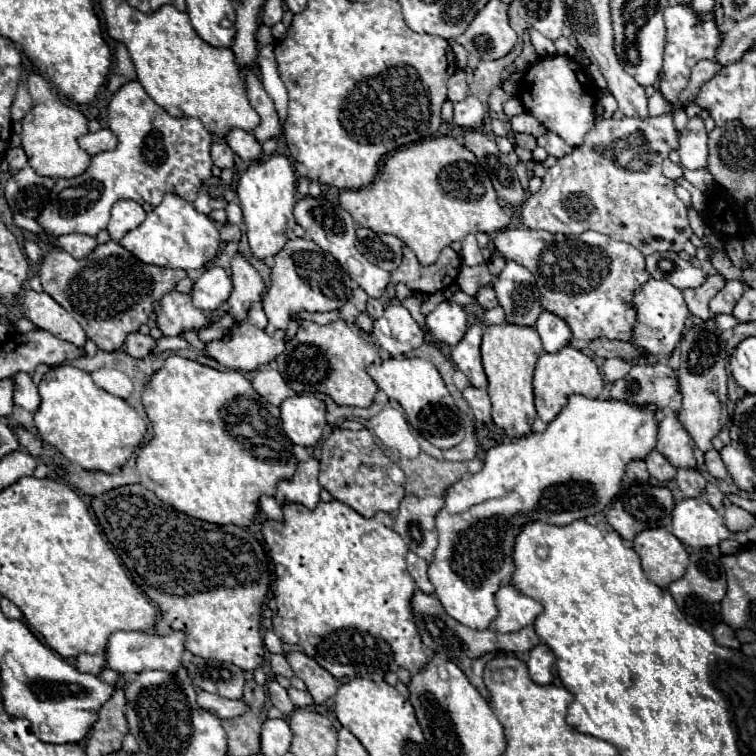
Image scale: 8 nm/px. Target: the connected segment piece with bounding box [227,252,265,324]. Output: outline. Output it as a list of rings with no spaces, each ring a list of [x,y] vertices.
[[[239,252],[233,256],[231,262],[231,280],[233,280],[233,292],[227,300],[227,306],[235,318],[235,324],[239,324],[241,320],[245,320],[251,302],[261,300],[265,284],[259,272]]]

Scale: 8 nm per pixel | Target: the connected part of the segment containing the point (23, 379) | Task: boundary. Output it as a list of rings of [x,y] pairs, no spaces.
[[[17,372],[13,376],[13,400],[17,406],[35,412],[39,406],[39,394],[37,394],[37,384],[31,380],[29,374]]]

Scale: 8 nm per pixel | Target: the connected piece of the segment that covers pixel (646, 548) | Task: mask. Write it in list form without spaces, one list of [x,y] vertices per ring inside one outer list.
[[[665,528],[639,532],[633,540],[633,550],[641,558],[645,576],[661,588],[679,580],[689,564],[685,546]]]

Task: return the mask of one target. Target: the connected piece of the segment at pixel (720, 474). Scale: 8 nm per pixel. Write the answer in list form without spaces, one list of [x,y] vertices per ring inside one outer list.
[[[709,450],[705,452],[705,466],[707,466],[707,472],[713,476],[713,478],[727,478],[727,470],[725,470],[725,464],[719,456],[717,450]]]

